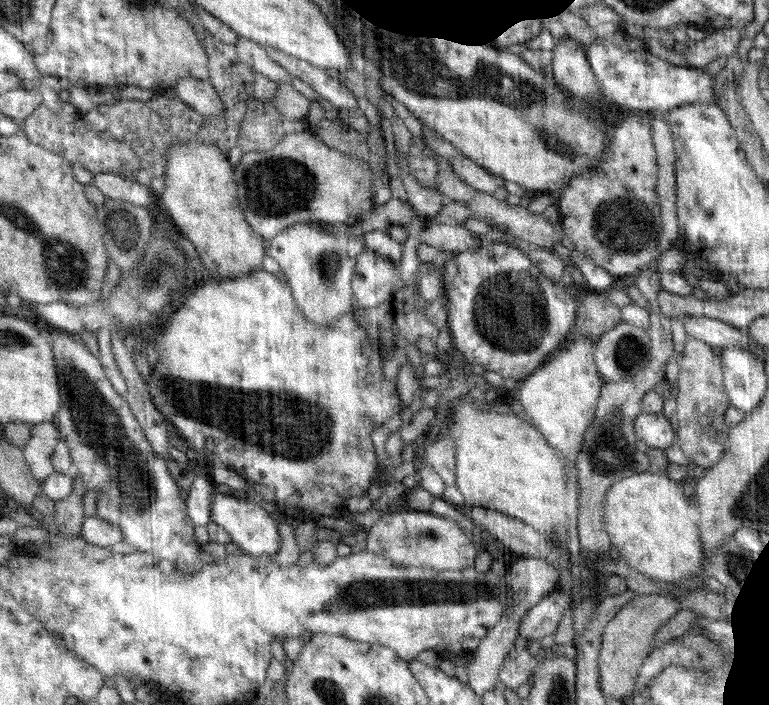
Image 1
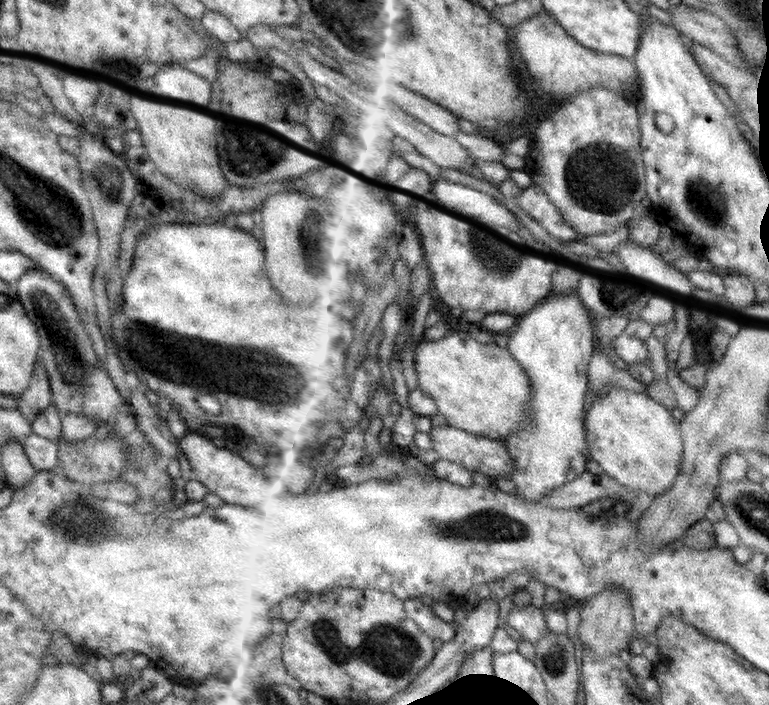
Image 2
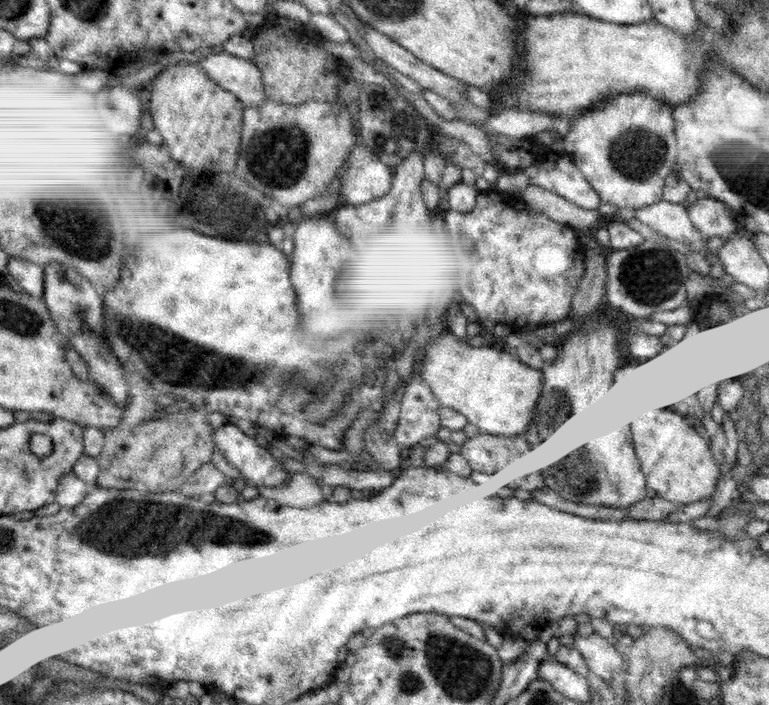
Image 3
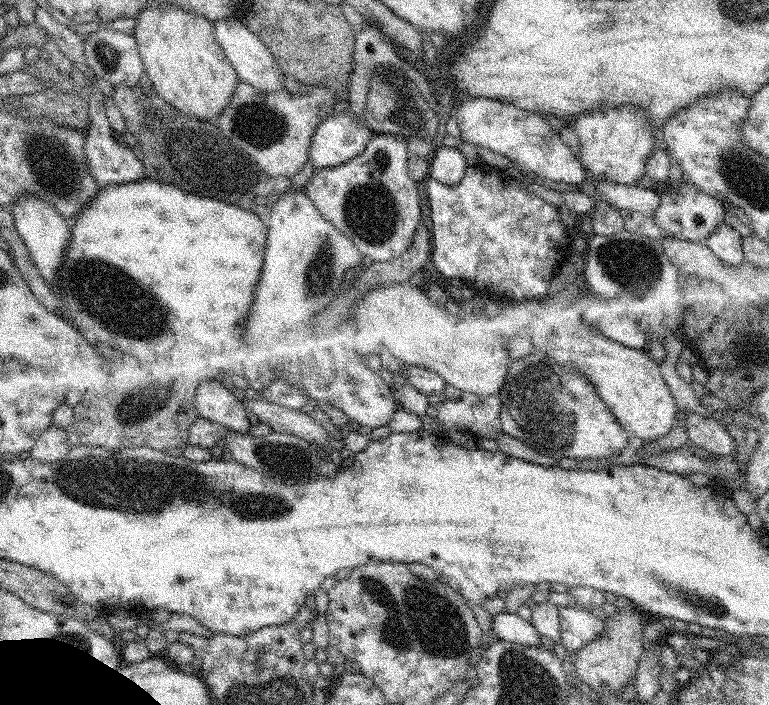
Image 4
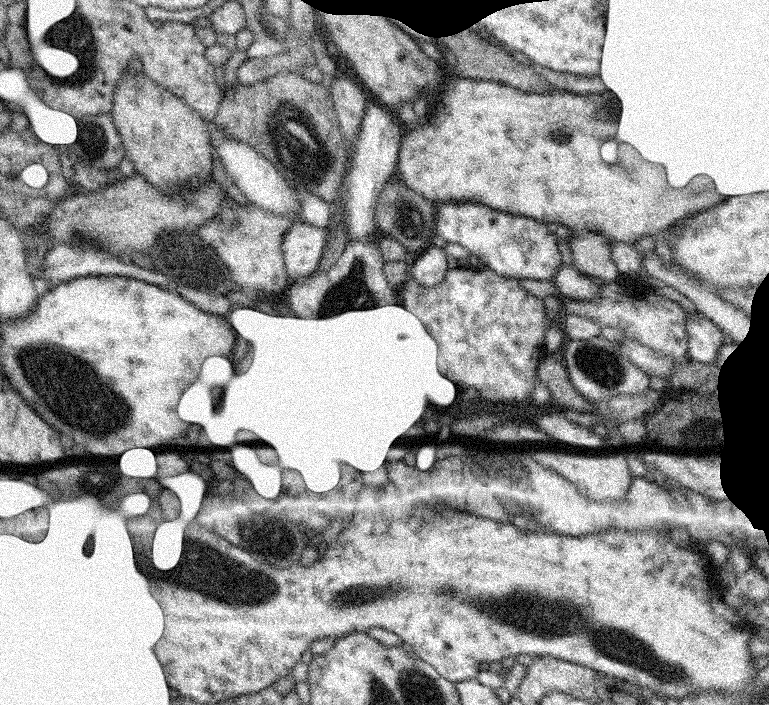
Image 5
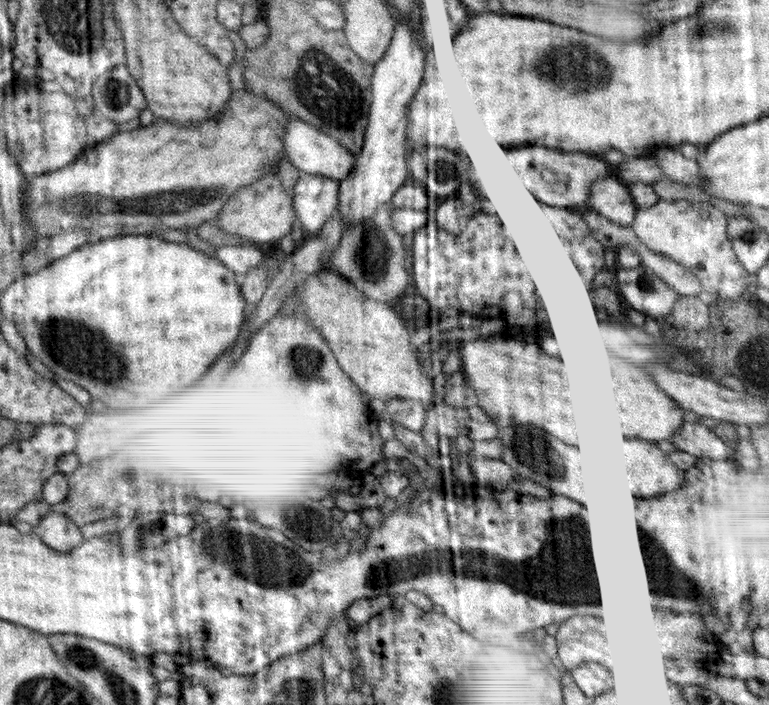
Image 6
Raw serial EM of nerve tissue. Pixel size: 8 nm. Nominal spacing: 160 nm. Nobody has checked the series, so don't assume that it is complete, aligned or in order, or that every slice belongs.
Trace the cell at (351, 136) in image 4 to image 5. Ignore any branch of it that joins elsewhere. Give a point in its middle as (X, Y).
(301, 248)

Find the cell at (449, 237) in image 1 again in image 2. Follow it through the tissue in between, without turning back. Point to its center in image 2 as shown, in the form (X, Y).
(462, 200)

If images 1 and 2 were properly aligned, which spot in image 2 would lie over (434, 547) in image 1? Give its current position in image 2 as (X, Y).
(430, 484)

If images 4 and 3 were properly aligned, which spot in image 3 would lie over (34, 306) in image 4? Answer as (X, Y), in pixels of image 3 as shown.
(55, 357)

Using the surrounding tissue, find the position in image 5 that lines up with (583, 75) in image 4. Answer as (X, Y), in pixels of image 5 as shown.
(565, 173)

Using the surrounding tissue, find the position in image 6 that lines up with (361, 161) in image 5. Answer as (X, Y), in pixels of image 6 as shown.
(385, 108)

